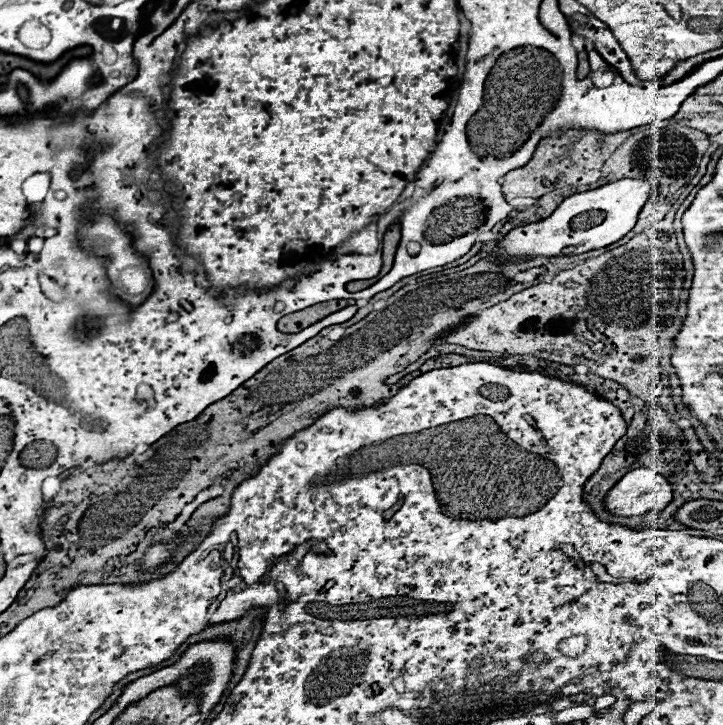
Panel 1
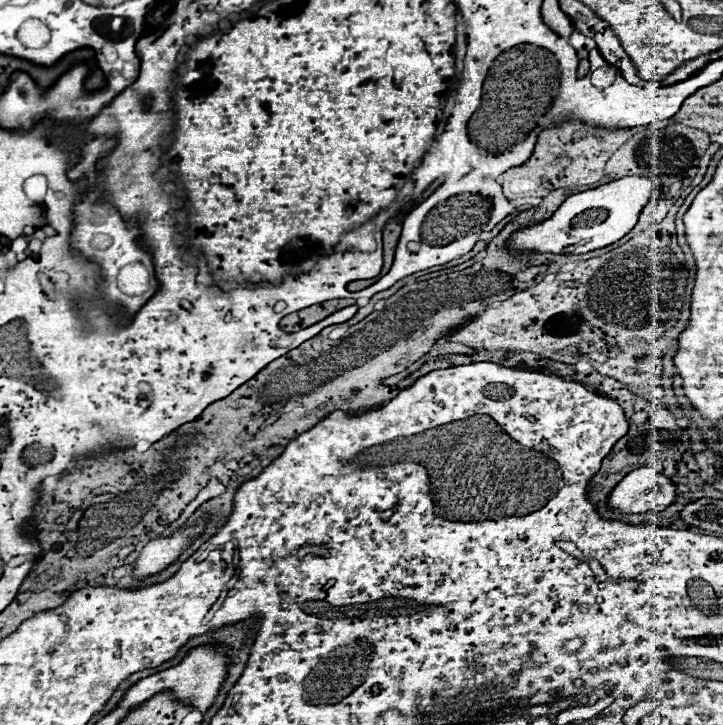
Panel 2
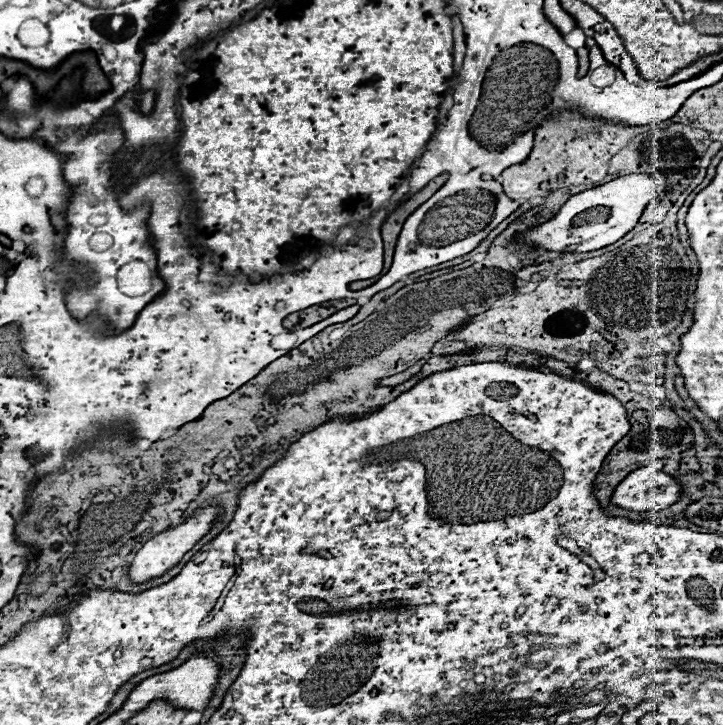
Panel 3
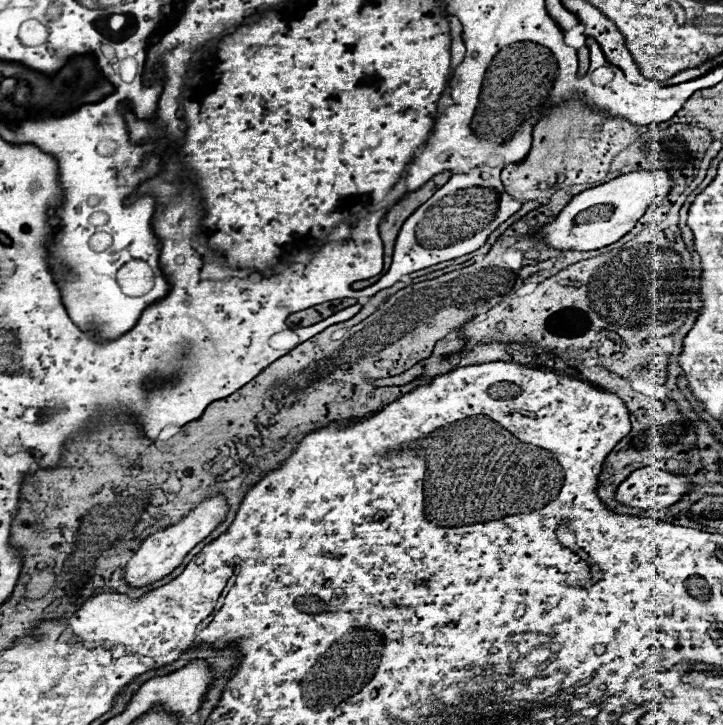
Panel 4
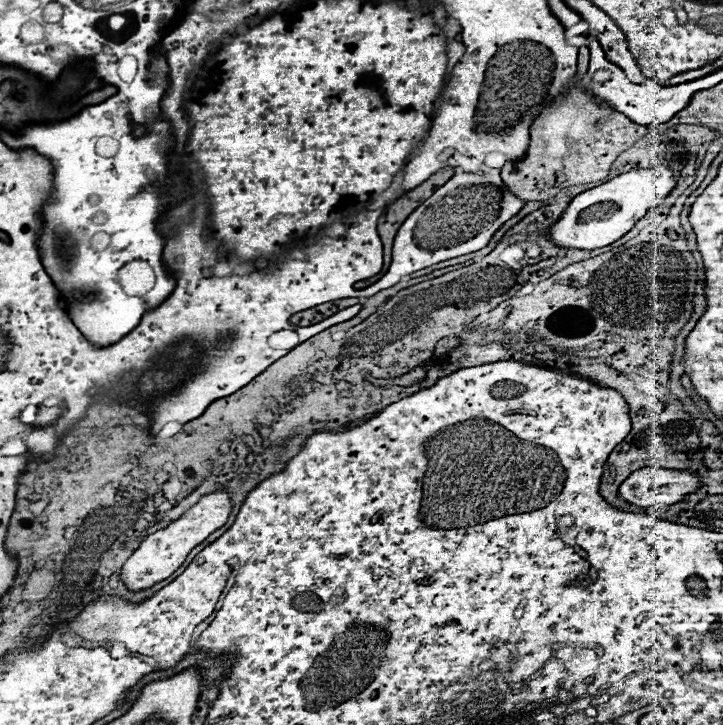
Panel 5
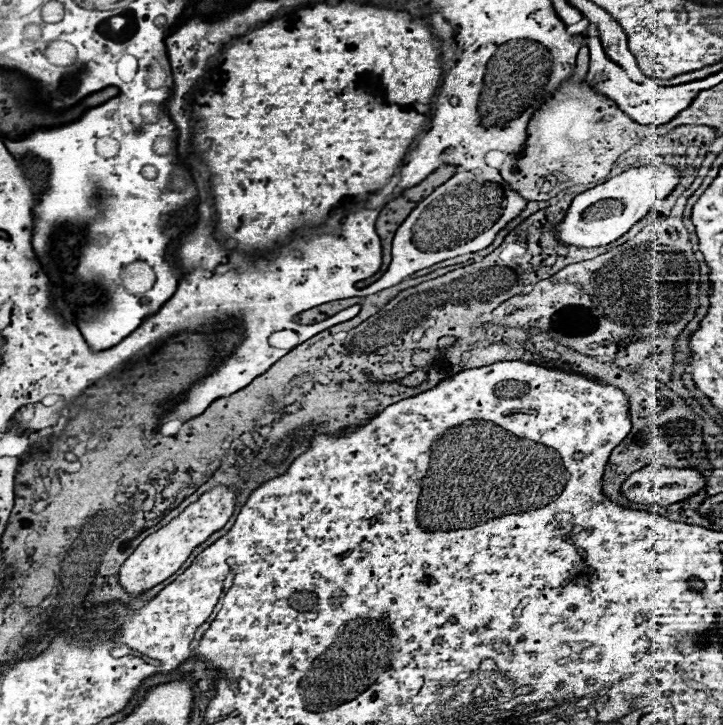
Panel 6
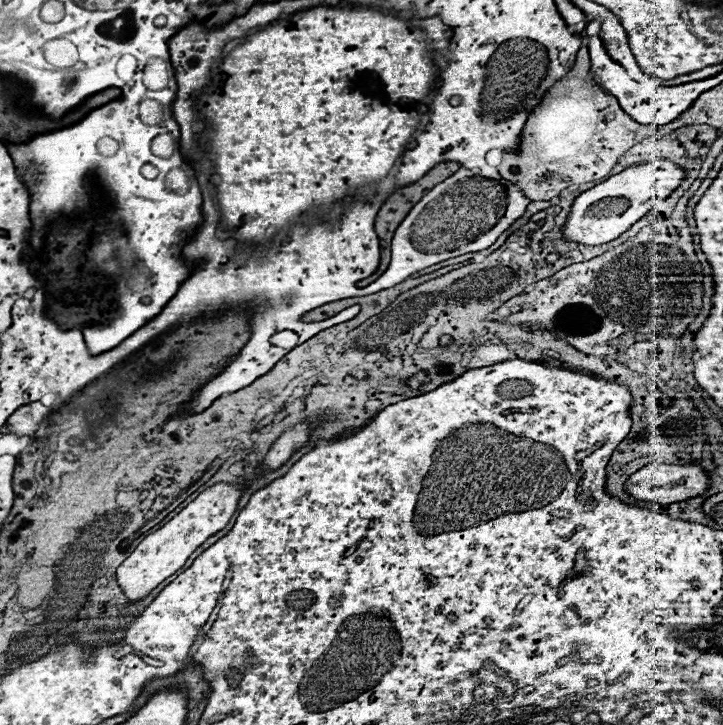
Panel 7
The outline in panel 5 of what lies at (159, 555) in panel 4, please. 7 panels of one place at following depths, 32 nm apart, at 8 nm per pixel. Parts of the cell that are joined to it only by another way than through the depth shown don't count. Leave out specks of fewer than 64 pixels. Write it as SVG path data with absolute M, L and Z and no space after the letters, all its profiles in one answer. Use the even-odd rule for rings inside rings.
M218 488L218 490L202 496L200 502L190 506L178 520L170 522L166 528L162 528L142 540L138 550L122 566L122 572L120 572L122 584L130 592L138 592L138 590L146 590L146 588L166 580L168 576L172 576L182 566L182 562L186 560L186 556L190 554L192 548L196 548L200 542L204 542L208 538L208 534L212 534L214 530L218 530L226 524L230 512L232 512L232 500L224 488Z

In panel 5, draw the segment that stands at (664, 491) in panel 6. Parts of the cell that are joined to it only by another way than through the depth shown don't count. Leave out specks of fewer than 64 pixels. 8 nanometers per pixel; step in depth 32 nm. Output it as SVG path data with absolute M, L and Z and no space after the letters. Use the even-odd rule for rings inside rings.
M646 466L626 478L620 486L620 498L636 506L664 507L682 502L702 486L696 472Z

